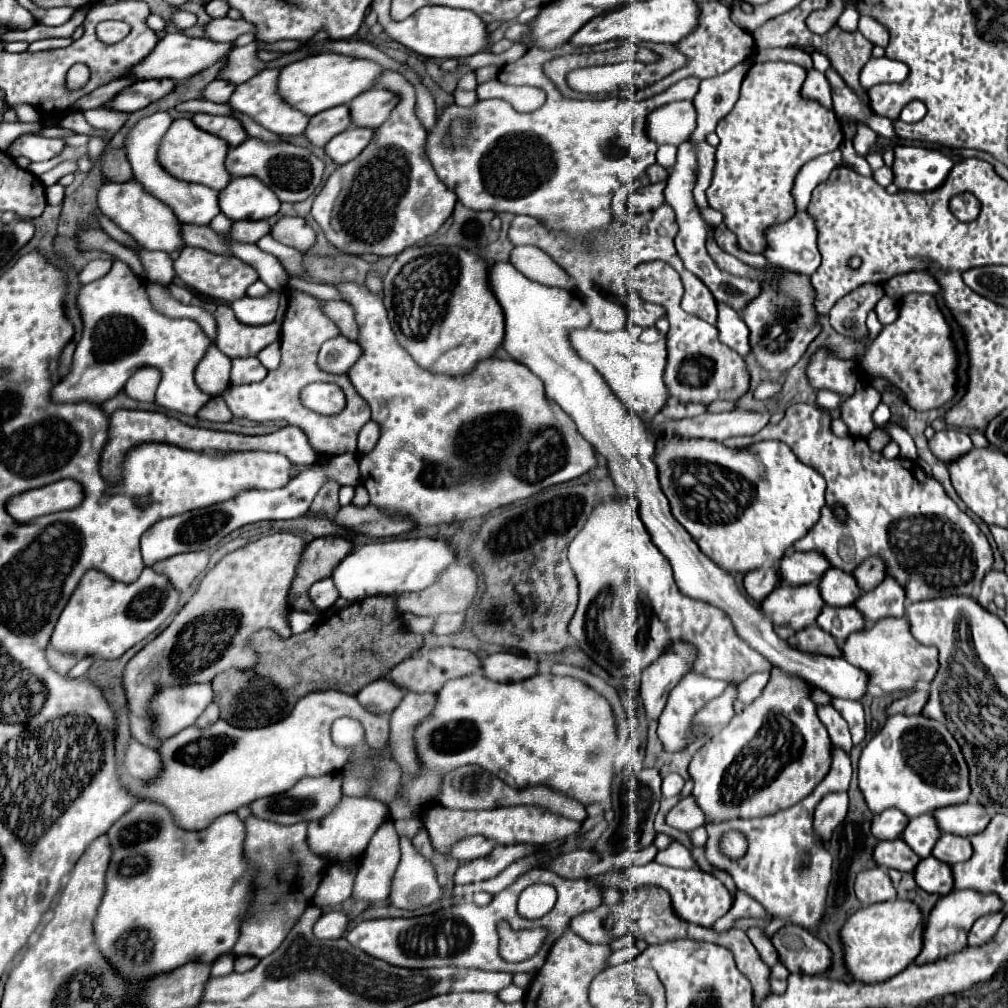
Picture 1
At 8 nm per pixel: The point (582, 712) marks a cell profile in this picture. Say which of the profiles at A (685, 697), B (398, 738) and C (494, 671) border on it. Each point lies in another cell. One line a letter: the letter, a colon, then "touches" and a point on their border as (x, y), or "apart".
A: apart
B: touches (413, 745)
C: touches (507, 682)

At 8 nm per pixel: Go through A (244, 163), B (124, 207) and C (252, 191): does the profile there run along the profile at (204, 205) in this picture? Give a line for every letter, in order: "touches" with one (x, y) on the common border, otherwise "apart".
A: apart
B: touches (158, 199)
C: touches (217, 202)

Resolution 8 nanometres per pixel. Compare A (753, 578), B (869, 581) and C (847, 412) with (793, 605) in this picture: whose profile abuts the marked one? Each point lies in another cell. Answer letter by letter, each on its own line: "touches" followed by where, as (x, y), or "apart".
A: touches (769, 593)
B: apart
C: apart

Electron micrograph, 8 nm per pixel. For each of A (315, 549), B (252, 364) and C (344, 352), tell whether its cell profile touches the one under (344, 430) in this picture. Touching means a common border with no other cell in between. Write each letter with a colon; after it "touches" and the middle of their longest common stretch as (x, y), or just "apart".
A: apart
B: touches (250, 383)
C: touches (319, 363)

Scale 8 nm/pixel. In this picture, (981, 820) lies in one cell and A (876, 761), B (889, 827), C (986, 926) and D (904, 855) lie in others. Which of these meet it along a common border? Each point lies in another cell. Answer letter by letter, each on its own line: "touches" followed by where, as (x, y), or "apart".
A: touches (949, 805)
B: apart
C: apart
D: apart

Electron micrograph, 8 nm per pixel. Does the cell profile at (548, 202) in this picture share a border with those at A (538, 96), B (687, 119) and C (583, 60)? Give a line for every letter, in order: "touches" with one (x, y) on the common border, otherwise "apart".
A: touches (526, 86)
B: touches (652, 112)
C: touches (560, 56)

